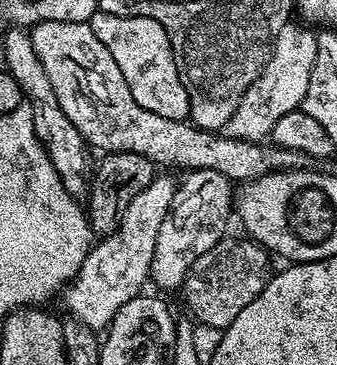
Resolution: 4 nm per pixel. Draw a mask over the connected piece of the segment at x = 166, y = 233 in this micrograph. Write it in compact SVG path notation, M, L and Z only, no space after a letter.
M195 169L184 174L185 182L180 182L173 206L163 219L155 239L153 258L149 264L149 277L161 289L180 290L185 283L189 268L215 243L226 236L225 216L230 216L231 204L235 197L234 182L219 171Z

